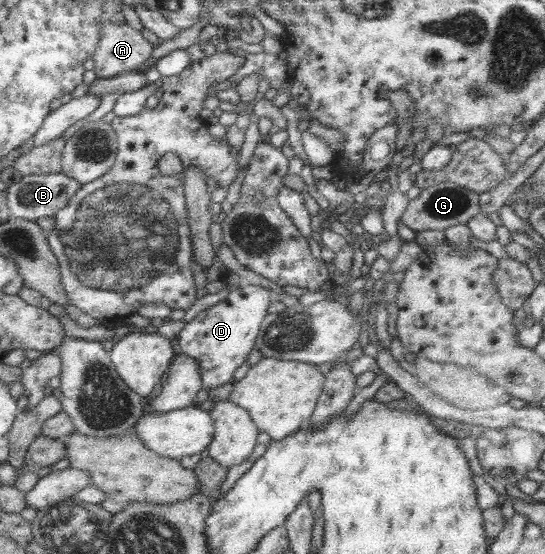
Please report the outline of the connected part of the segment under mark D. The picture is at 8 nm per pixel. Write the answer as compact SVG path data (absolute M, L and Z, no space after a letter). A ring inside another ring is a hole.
M245 283L232 288L232 292L214 306L200 312L194 319L184 325L177 337L178 352L185 353L188 357L193 357L199 361L204 378L204 389L217 388L226 383L234 384L233 373L247 361L249 353L256 349L259 331L262 329L262 323L270 314L269 307L273 301L273 293L261 286Z

